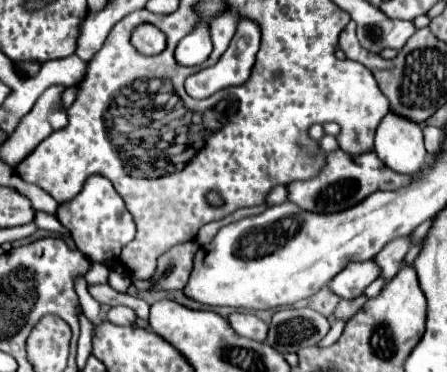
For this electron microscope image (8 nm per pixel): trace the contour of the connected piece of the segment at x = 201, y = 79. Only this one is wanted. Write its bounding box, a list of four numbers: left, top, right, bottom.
[185,19,261,99]

